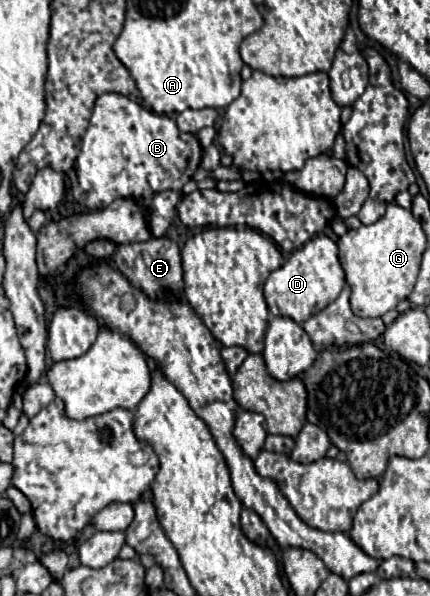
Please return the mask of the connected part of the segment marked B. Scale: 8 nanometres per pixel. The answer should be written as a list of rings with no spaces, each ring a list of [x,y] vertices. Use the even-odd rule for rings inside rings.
[[[104,94],[96,100],[90,116],[90,126],[82,138],[82,150],[73,169],[76,178],[71,178],[71,192],[76,202],[90,210],[100,210],[116,198],[152,198],[162,190],[182,190],[182,186],[192,178],[202,158],[202,146],[194,134],[182,134],[176,122],[168,116],[154,114],[132,102],[122,94]]]

